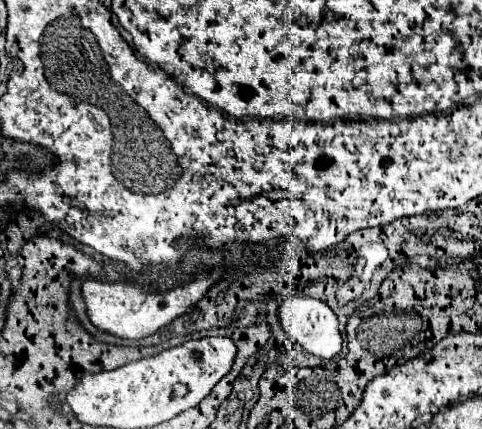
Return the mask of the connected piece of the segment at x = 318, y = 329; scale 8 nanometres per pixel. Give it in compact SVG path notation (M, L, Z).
M289 297L289 299L280 303L278 317L287 337L293 343L303 345L303 349L307 353L323 357L323 359L333 359L335 355L341 353L343 337L341 337L341 331L339 331L337 315L323 301L317 301L317 299L311 299L311 297Z

